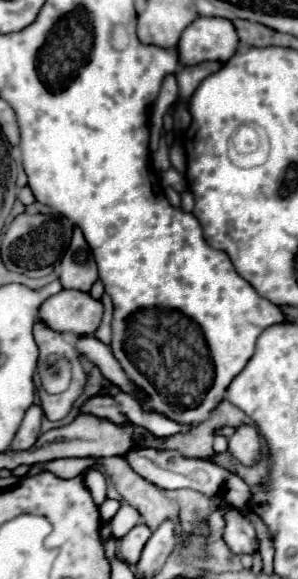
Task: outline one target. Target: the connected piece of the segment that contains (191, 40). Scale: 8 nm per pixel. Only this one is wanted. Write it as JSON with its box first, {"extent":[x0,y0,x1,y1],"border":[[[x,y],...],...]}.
{"extent":[177,16,239,64],"border":[[[199,16],[185,28],[177,44],[181,64],[199,64],[203,60],[227,62],[239,48],[239,36],[231,20],[217,16]]]}

